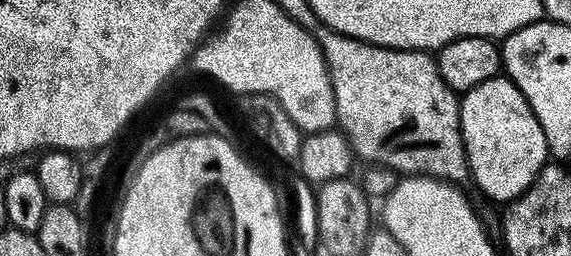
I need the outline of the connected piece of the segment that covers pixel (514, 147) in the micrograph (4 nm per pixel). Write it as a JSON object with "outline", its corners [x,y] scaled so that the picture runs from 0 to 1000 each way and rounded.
{"outline":[[[872,301],[869,309],[855,309],[846,316],[846,332],[832,332],[832,348],[813,359],[804,387],[807,410],[807,531],[814,555],[814,609],[821,633],[821,676],[827,711],[835,711],[835,730],[856,777],[872,777],[877,801],[883,801],[900,777],[907,777],[923,734],[937,707],[937,691],[947,672],[947,656],[954,648],[963,617],[961,570],[954,547],[951,504],[944,488],[944,473],[937,457],[937,441],[930,426],[930,410],[916,379],[916,363],[905,336],[897,324],[888,301]]]}

